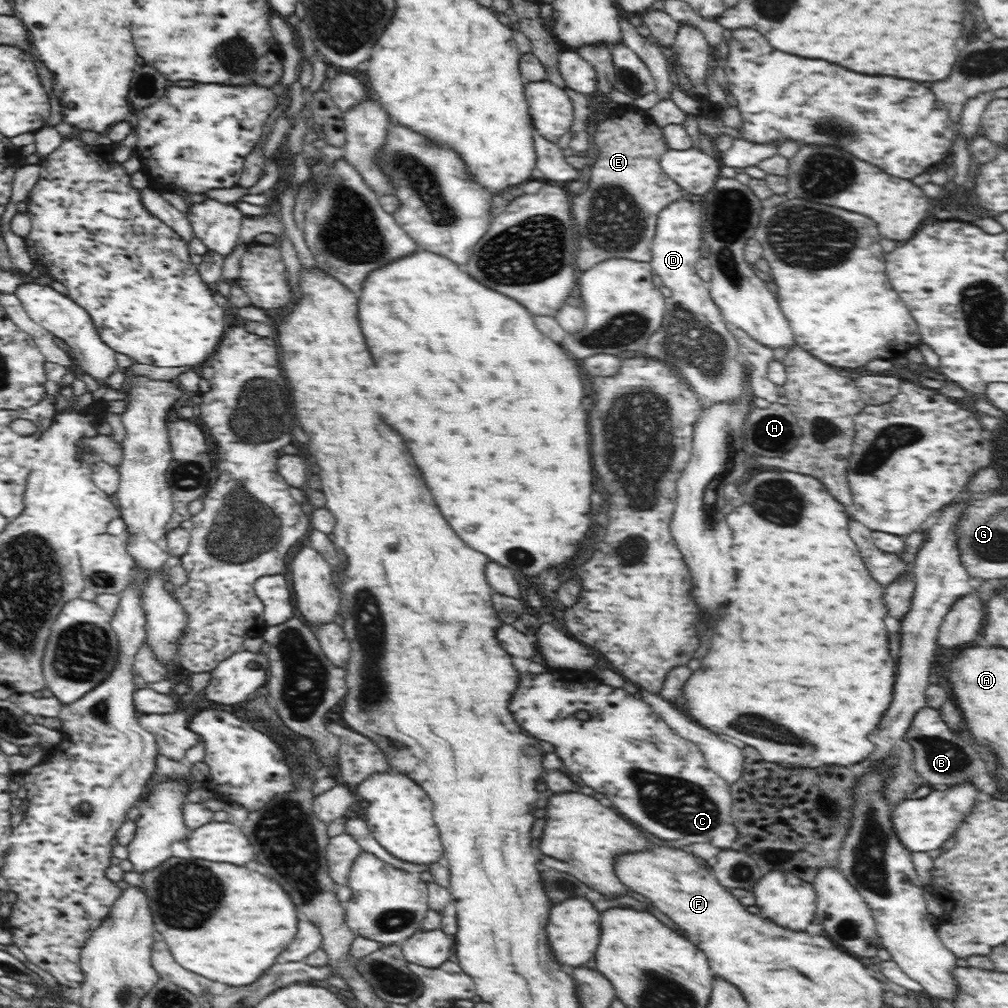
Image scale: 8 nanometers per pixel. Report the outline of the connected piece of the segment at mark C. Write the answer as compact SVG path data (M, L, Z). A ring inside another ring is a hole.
M524 674L510 702L514 720L534 738L554 744L566 770L578 774L586 786L610 798L622 816L654 836L684 840L682 844L710 843L720 849L735 849L738 832L731 818L730 785L708 768L698 746L676 736L650 704L622 688L592 684L584 692L584 700L572 698L574 692L566 690L564 682L554 680L552 674ZM580 710L592 716L594 726L582 726L574 716Z

